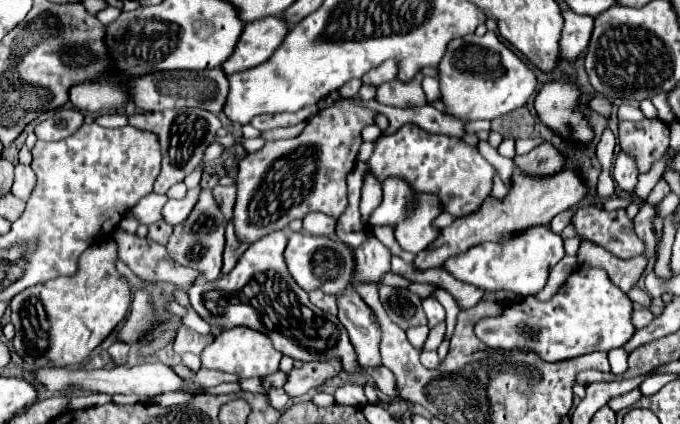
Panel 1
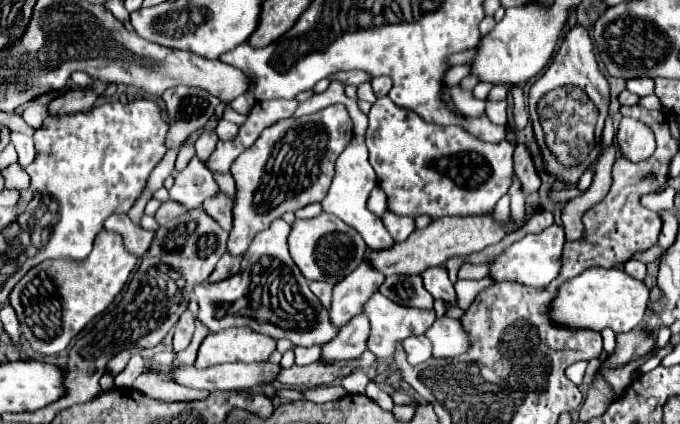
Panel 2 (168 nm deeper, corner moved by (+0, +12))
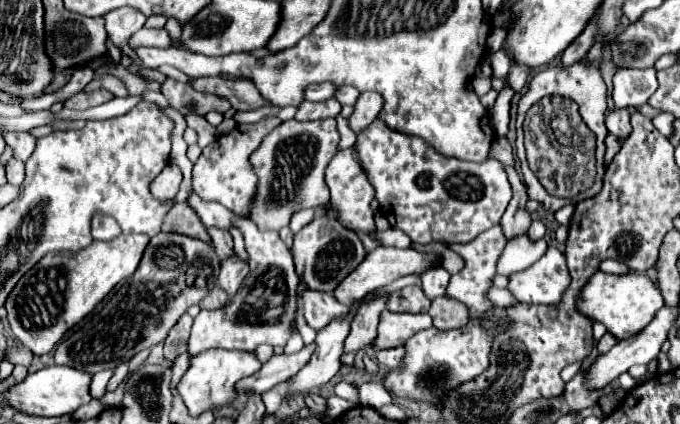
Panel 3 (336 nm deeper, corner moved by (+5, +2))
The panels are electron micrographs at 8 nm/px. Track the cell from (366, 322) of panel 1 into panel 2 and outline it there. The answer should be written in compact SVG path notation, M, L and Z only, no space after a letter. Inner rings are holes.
M376 292L374 296L370 296L370 300L366 302L366 308L362 308L362 314L370 320L368 350L376 358L386 360L386 362L392 360L396 342L400 342L400 340L404 340L412 335L423 335L426 332L426 328L430 328L432 322L436 320L435 312L418 310L418 308L402 308L402 306L394 304L392 300L388 300L386 296L382 296L380 292Z

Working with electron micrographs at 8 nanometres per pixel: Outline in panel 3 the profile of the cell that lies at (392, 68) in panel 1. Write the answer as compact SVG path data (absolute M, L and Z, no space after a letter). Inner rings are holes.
M321 82L321 84L311 84L305 88L305 100L311 102L323 102L333 98L335 94L335 86L331 82Z

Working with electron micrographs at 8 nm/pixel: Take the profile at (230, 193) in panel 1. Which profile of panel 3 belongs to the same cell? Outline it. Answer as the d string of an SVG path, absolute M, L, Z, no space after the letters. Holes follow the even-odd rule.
M209 228L209 234L211 234L211 240L213 240L213 248L215 248L215 252L221 260L231 258L235 254L233 252L233 238L231 238L229 232L225 232L221 228Z

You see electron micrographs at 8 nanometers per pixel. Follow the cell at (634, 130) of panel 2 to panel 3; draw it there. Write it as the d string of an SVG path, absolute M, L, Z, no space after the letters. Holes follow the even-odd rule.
M617 108L607 112L607 128L609 132L617 134L621 140L625 140L631 134L631 124L629 124L629 110L627 108Z

